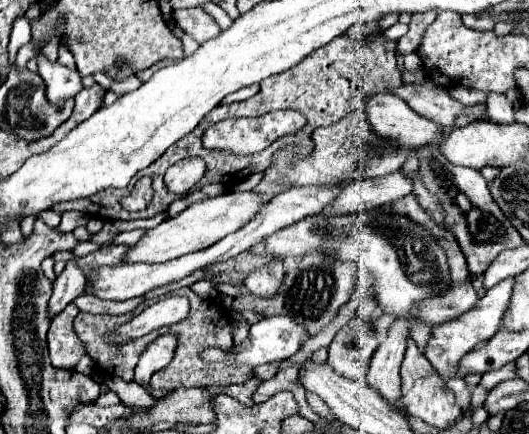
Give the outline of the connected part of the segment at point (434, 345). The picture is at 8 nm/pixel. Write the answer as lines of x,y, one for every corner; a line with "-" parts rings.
513,278
499,282
497,286
487,290
487,294
483,298
479,298
475,308
463,312
461,316
457,316
453,320
447,320
443,324
435,324
431,328
431,338
429,338
423,354
437,368
439,374
449,377
445,384
453,393
461,392
462,389
470,389
465,378
459,374
457,362
463,354
467,354
467,350
473,350
477,344
487,342
499,330
499,318
503,318
503,310
507,310
507,298
511,298
511,286
513,286

